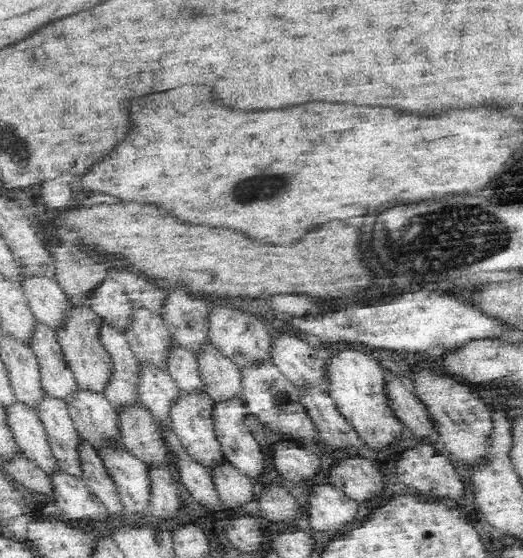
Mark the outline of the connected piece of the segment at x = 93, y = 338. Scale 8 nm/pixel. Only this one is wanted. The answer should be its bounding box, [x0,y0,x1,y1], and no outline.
[58,308,115,397]

